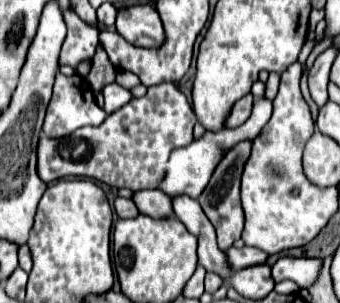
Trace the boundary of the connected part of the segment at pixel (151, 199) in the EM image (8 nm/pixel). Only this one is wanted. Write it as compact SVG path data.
M138 190L134 194L134 202L140 214L148 214L152 218L174 216L174 212L170 212L170 196L166 196L162 190Z

